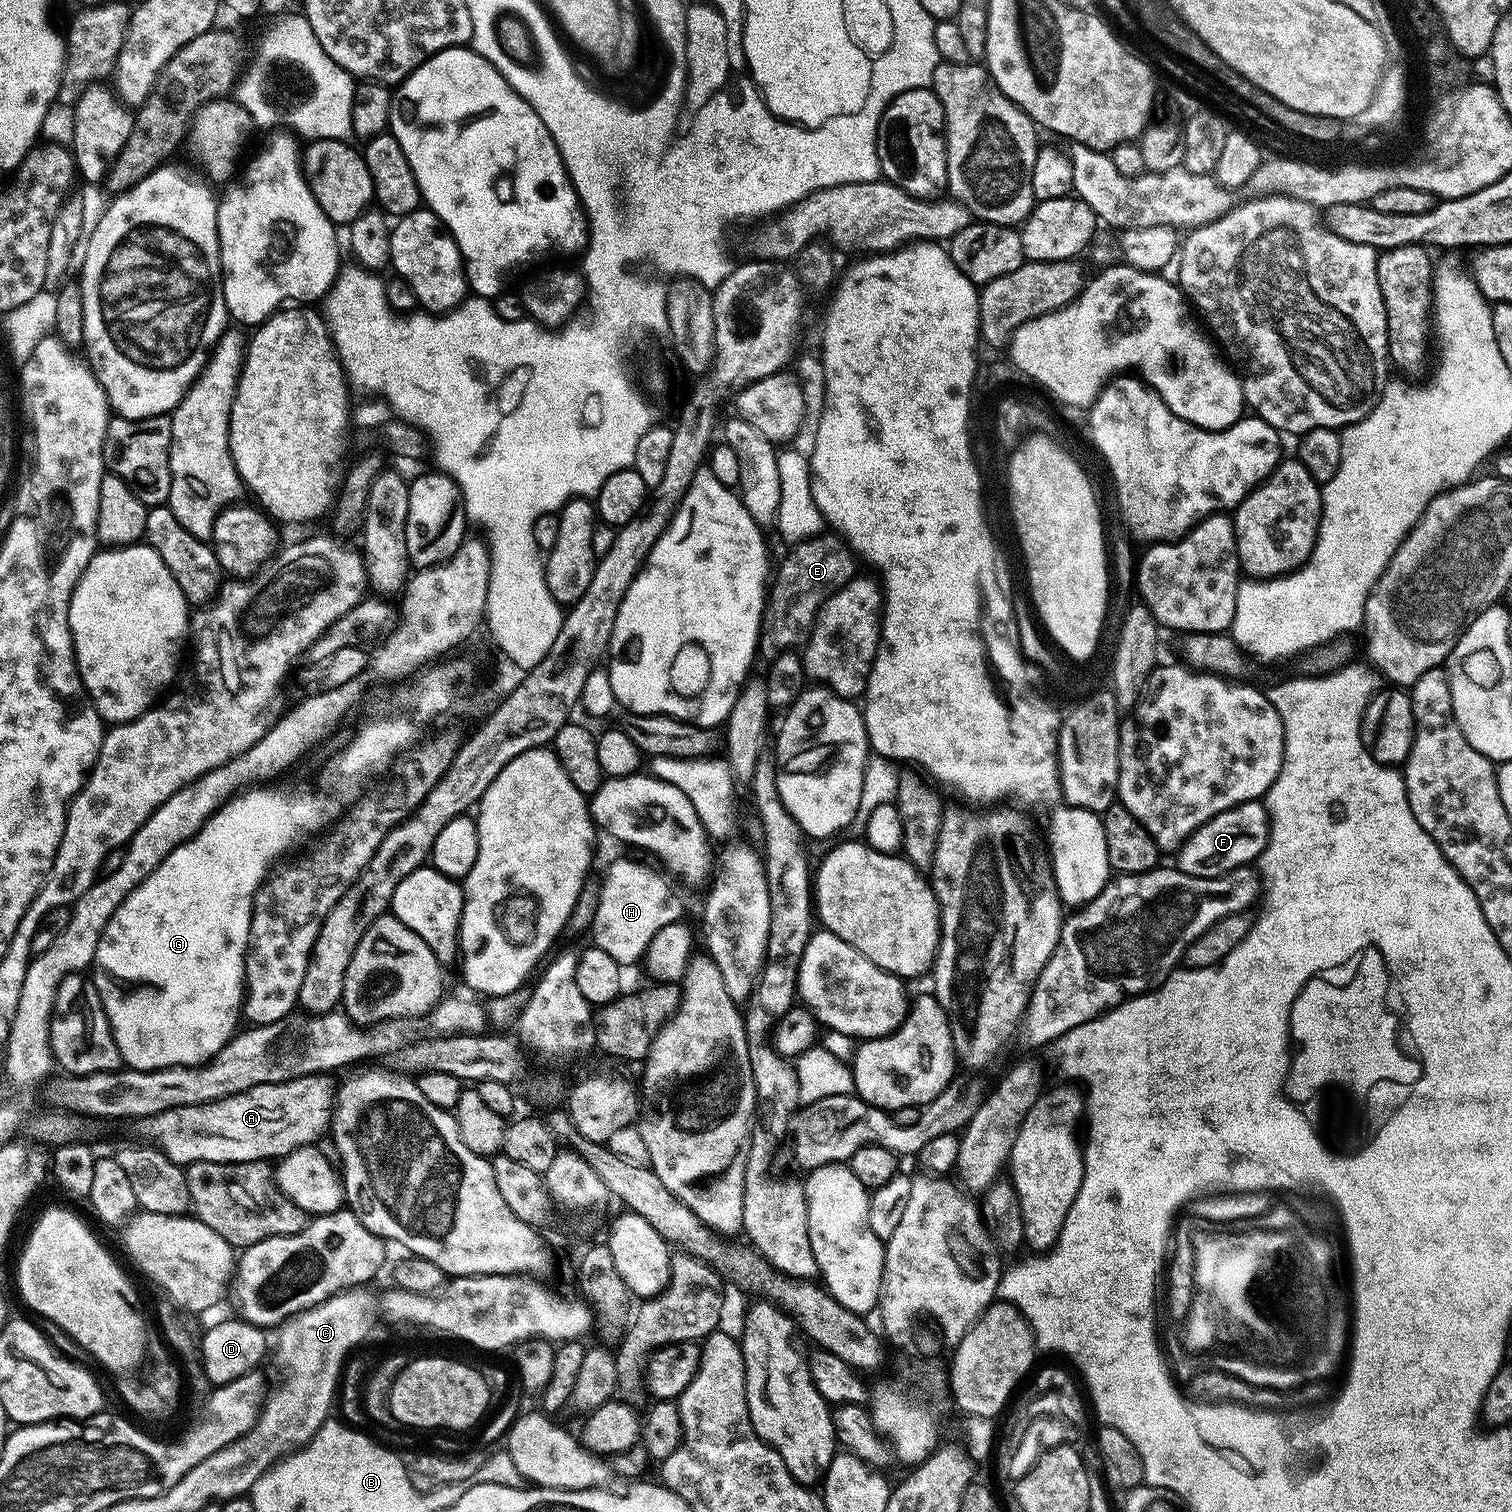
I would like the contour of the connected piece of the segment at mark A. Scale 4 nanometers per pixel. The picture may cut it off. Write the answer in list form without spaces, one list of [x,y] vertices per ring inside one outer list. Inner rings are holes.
[[[317,1074],[277,1084],[259,1084],[221,1100],[142,1116],[134,1128],[141,1141],[159,1148],[166,1158],[181,1166],[194,1162],[272,1162],[299,1148],[315,1145],[329,1131],[338,1097],[337,1089],[332,1089],[332,1079],[331,1075]]]

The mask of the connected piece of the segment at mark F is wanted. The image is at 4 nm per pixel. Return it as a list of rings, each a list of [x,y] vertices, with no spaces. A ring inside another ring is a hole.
[[[1251,800],[1214,814],[1210,822],[1198,826],[1174,853],[1175,867],[1194,878],[1214,878],[1235,868],[1259,861],[1268,841],[1268,809],[1260,800]]]

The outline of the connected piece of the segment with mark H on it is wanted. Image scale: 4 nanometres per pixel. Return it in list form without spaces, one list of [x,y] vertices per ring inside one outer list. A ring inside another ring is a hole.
[[[632,860],[614,861],[600,884],[598,910],[590,929],[593,945],[605,950],[621,966],[637,963],[654,934],[683,917],[682,902],[668,883],[661,871],[650,866]]]

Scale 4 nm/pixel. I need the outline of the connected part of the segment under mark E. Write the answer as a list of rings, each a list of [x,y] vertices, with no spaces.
[[[821,534],[787,549],[780,569],[775,569],[766,598],[764,623],[761,625],[760,652],[765,661],[771,662],[780,652],[787,652],[803,645],[812,633],[818,610],[842,586],[857,575],[857,557],[843,539],[836,534]]]

